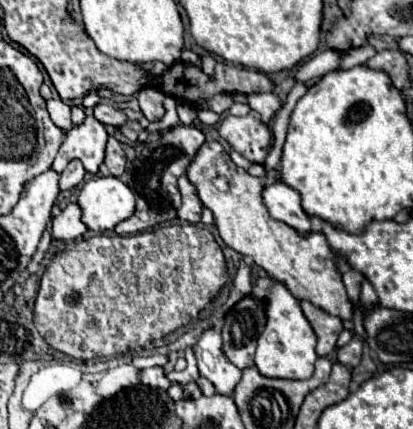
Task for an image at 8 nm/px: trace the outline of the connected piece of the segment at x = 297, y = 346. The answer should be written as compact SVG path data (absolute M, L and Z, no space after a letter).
M269 275L255 279L249 297L263 303L265 317L267 317L267 323L259 337L257 353L255 353L255 365L261 371L261 375L281 377L281 379L309 379L313 375L313 363L317 359L317 353L315 353L317 337L313 335L313 327L309 327L309 321L305 319L305 315L301 315L299 301L285 287L285 283Z

